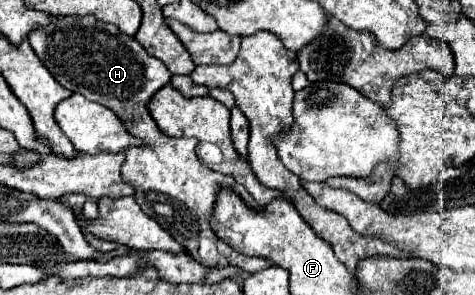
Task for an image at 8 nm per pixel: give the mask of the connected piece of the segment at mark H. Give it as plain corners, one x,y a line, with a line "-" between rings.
51,16
49,26
31,30
29,44
43,66
63,88
79,92
91,102
115,110
125,130
141,138
143,146
131,146
123,150
125,162
121,166
121,176
135,188
133,196
141,210
161,228
165,228
187,250
187,254
213,268
237,266
245,272
259,272
271,266
271,262
265,258
247,258
225,246
225,242
215,238
209,226
215,196
221,186
239,192
239,196
251,208
259,208
257,202
231,176
213,172
199,162
195,154
195,138
171,138
161,134
155,126
155,120
149,118
149,98
171,80
171,72
161,60
149,56
135,38
123,34
117,26
99,22
95,16

